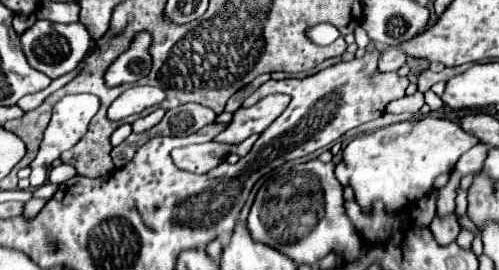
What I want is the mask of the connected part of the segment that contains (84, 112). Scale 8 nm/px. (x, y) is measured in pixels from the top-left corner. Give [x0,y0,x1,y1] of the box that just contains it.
[31,94,99,188]

